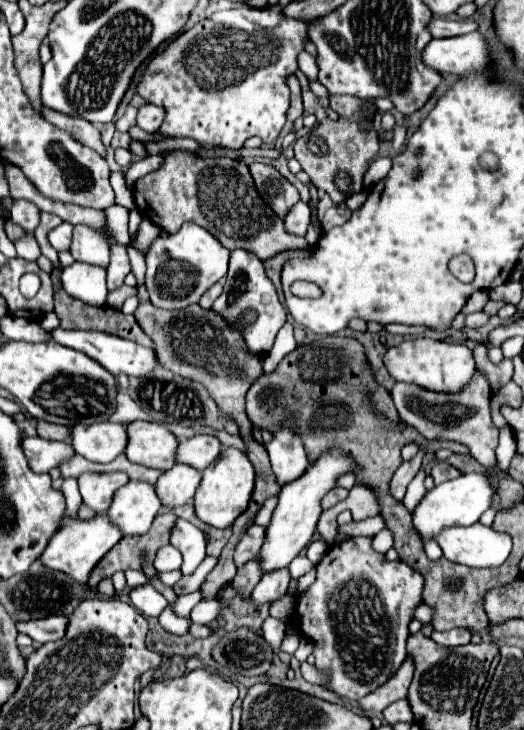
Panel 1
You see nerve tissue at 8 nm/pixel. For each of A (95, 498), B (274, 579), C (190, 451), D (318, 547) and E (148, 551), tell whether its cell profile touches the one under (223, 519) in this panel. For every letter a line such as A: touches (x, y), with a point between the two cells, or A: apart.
A: apart
B: apart
C: touches (213, 461)
D: apart
E: apart

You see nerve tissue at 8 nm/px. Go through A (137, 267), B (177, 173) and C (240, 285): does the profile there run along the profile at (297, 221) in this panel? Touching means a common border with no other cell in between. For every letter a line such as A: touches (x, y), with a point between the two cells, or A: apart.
A: apart
B: touches (288, 232)
C: apart

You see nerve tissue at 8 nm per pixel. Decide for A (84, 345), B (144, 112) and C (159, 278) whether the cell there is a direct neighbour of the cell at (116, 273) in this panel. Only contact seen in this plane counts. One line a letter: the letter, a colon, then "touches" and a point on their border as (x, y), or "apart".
A: apart
B: apart
C: apart

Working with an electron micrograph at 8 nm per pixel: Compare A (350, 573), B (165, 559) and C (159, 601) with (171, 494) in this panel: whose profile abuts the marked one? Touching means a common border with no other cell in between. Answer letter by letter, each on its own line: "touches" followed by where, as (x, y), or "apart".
A: apart
B: apart
C: apart

